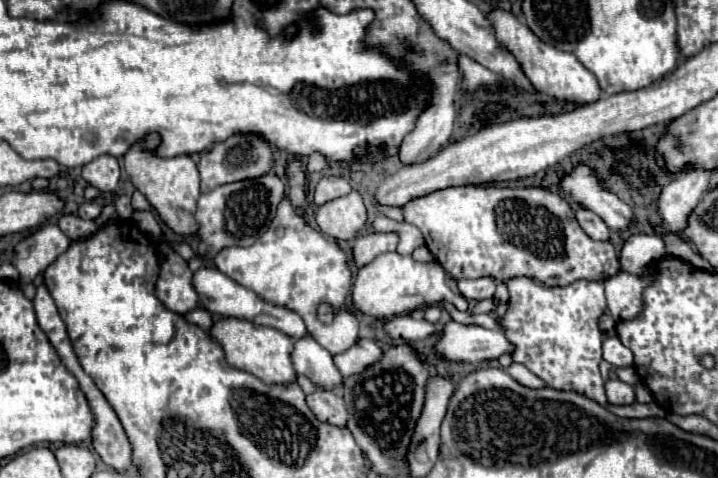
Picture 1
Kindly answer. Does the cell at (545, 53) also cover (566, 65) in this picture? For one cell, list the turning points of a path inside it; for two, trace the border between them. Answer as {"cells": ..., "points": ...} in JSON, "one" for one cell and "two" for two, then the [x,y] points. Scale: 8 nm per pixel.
{"cells":"one","points":[[556,59]]}

